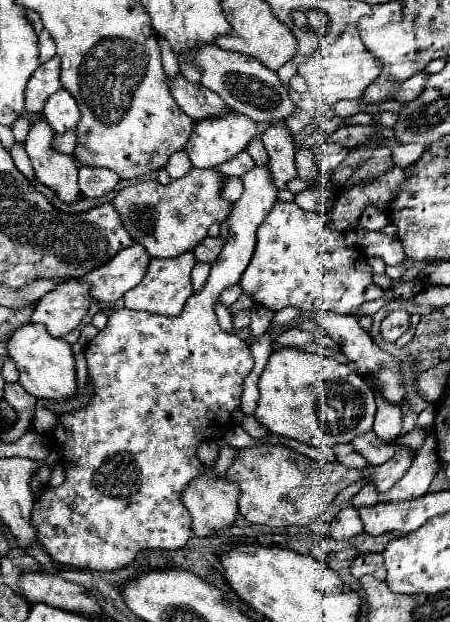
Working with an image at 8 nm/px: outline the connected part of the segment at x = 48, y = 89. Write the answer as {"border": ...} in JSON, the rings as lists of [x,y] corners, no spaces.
{"border":[[[57,56],[51,58],[51,60],[47,60],[47,62],[43,62],[33,72],[33,76],[27,82],[27,92],[25,92],[25,110],[27,112],[39,114],[43,110],[45,100],[53,92],[57,92],[61,88],[59,72],[61,72],[61,66],[59,66]]]}

